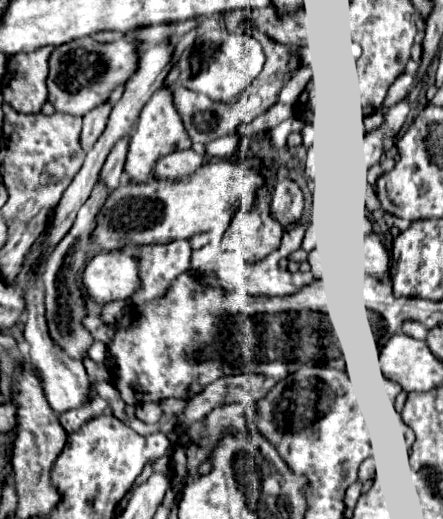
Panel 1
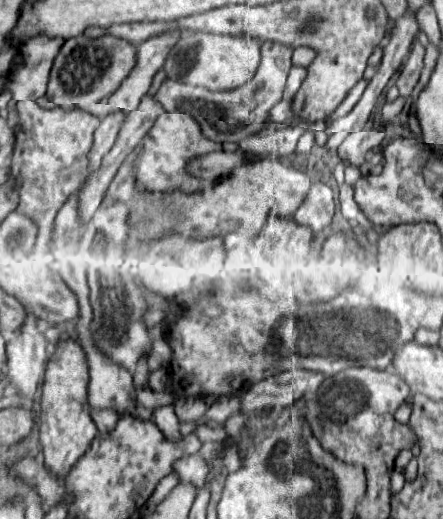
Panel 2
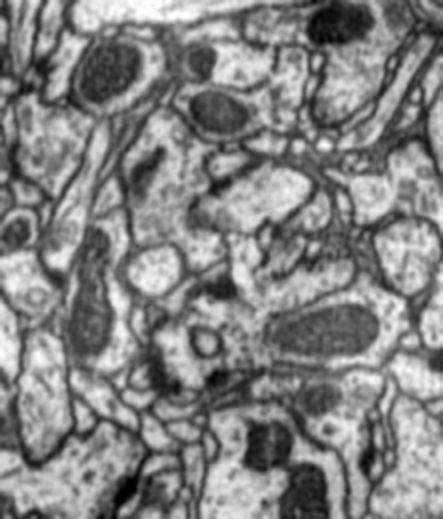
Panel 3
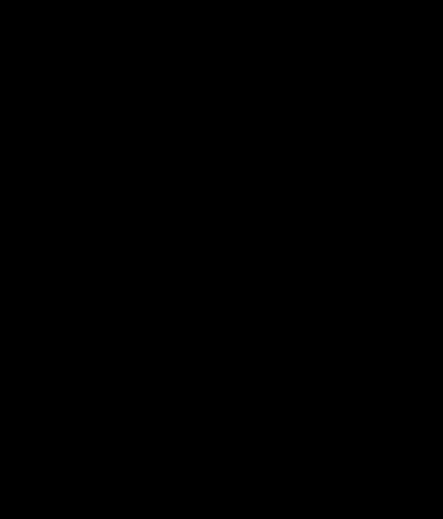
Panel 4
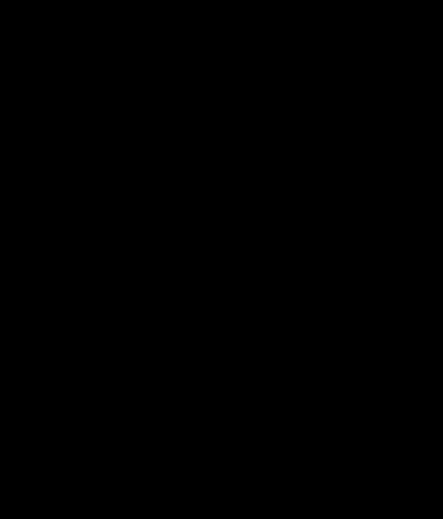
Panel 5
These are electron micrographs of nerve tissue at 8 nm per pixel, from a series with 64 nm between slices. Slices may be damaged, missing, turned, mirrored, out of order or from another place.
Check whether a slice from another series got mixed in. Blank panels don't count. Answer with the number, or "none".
none

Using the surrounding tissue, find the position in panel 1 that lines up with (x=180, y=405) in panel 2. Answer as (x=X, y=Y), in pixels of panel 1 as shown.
(x=141, y=407)

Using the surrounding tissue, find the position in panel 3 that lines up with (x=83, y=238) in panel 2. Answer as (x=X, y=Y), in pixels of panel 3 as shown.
(x=80, y=233)

